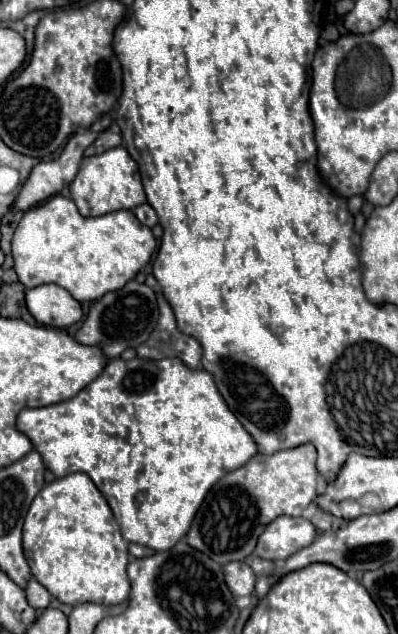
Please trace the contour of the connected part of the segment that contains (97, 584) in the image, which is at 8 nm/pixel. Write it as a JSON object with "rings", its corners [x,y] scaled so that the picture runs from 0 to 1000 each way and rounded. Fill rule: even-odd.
{"rings":[[[188,744],[118,763],[78,792],[58,826],[58,871],[88,915],[158,953],[304,953],[324,943],[319,871],[299,826],[234,757]]]}

